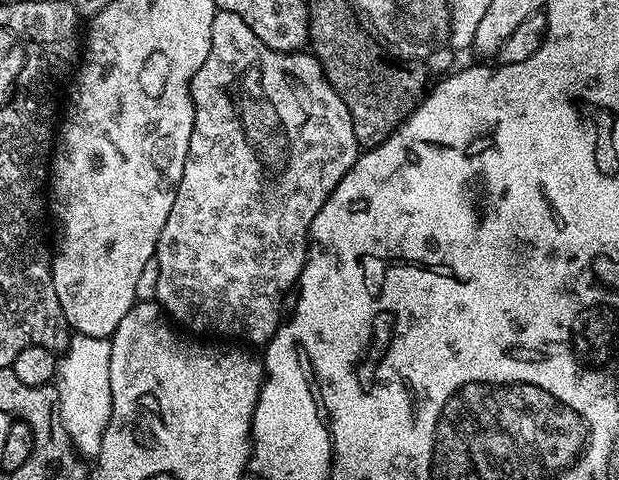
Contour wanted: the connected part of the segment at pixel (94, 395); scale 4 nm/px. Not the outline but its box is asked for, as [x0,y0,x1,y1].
[55,333,111,460]

